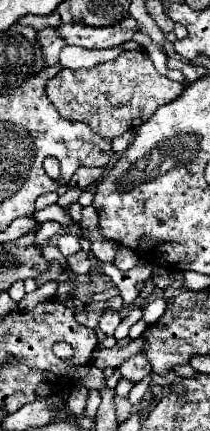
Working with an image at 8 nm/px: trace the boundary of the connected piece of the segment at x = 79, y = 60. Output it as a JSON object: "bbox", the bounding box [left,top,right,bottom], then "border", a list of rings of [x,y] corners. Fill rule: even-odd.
{"bbox":[61,47,121,67],"border":[[[63,47],[61,49],[61,65],[63,67],[95,67],[99,63],[107,63],[121,53],[121,47],[115,49],[99,49],[85,51],[81,47]]]}

